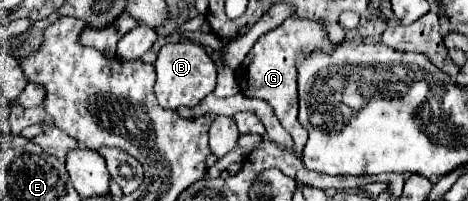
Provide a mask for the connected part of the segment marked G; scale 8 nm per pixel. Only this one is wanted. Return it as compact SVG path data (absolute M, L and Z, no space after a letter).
M286 18L278 28L266 32L264 36L260 36L256 40L256 44L252 46L252 50L248 52L246 60L244 60L244 74L240 80L240 88L242 94L246 96L254 96L260 100L266 100L268 104L272 104L278 120L282 122L282 126L286 128L286 132L290 132L292 140L294 140L294 154L300 156L302 148L308 140L308 132L300 126L298 122L298 68L296 68L296 60L298 56L306 56L312 54L314 50L326 50L330 54L330 50L334 50L334 44L328 38L328 32L324 30L324 26L316 20L300 20L300 18Z

